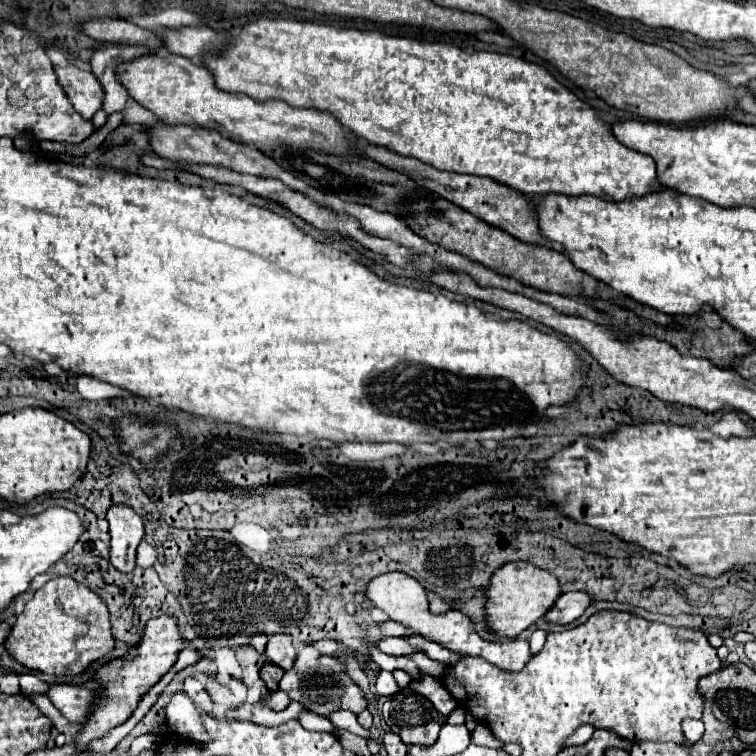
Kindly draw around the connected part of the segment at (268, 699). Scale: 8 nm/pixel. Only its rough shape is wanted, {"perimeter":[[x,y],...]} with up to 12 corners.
{"perimeter":[[261,688],[261,702],[273,710],[285,710],[289,696],[281,690]]}

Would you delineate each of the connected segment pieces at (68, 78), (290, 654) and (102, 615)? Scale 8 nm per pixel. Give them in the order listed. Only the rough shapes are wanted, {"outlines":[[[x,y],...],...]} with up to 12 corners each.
{"outlines":[[[55,66],[73,108],[87,120],[103,106],[93,72]],[[289,634],[269,636],[265,656],[289,670],[295,648]],[[61,576],[3,644],[31,670],[83,672],[115,646],[109,612]]]}

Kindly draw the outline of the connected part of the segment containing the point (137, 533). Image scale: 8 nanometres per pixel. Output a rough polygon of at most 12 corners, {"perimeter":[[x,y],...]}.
{"perimeter":[[127,504],[107,512],[111,564],[135,568],[143,518]]}

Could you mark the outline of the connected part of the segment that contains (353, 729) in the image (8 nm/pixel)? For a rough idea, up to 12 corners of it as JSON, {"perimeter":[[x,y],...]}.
{"perimeter":[[349,710],[333,713],[330,720],[338,728],[365,739],[369,729],[361,726]]}

